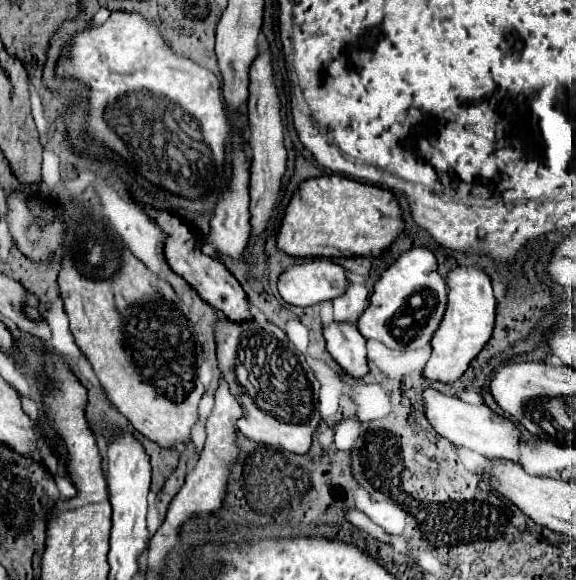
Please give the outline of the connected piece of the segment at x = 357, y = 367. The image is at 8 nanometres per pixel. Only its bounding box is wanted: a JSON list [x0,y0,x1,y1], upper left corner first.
[324,323,366,377]

